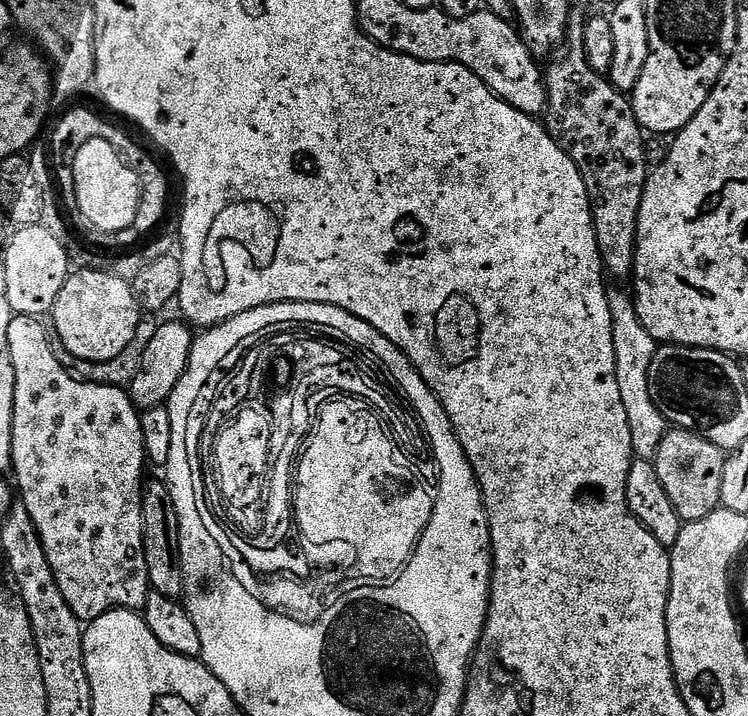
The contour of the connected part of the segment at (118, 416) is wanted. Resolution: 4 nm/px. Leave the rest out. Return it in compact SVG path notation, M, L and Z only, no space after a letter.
M13 315L8 335L10 362L14 366L14 418L12 419L12 466L10 472L11 475L16 475L14 484L18 489L19 499L20 496L24 499L21 500L22 506L30 514L36 527L36 533L40 535L44 554L48 559L48 565L52 568L62 598L66 598L70 610L80 621L96 620L103 612L108 612L112 608L143 609L148 600L150 585L148 567L144 557L144 527L142 526L144 498L140 479L144 476L144 428L140 425L141 413L132 403L131 395L123 387L88 384L60 365L47 340L46 332L43 330L44 324L43 319L34 316Z

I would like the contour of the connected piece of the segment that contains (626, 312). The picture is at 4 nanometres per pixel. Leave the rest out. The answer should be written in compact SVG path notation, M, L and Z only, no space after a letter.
M627 291L608 293L612 333L614 334L614 362L618 378L618 394L622 394L622 406L626 406L626 418L630 422L630 438L633 453L641 460L655 461L656 451L666 431L664 416L654 406L654 398L650 398L648 371L650 362L656 353L658 342L642 326L636 313L633 297Z

